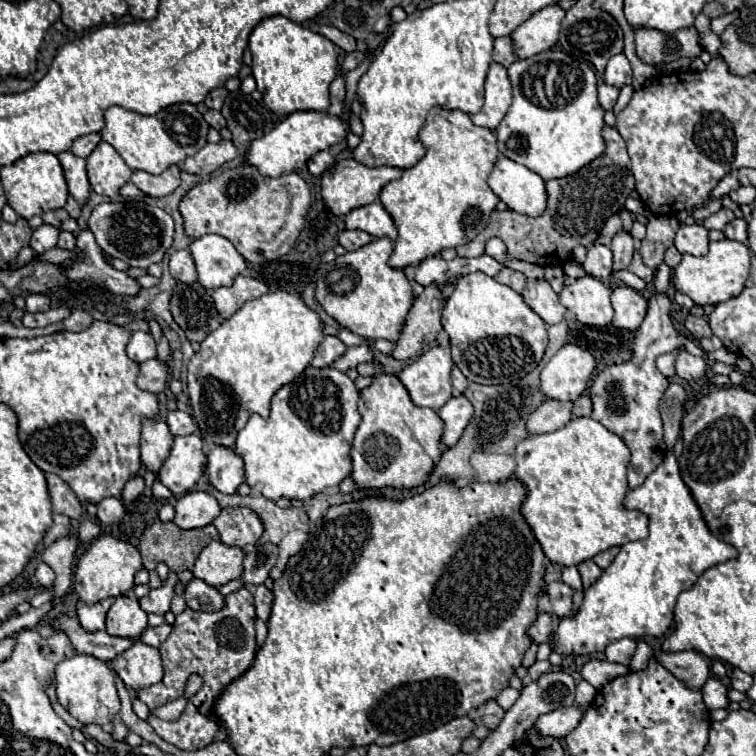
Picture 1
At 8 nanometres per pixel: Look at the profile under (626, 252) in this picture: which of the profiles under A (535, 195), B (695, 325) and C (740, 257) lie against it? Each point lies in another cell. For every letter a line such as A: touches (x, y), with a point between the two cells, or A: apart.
A: apart
B: apart
C: apart

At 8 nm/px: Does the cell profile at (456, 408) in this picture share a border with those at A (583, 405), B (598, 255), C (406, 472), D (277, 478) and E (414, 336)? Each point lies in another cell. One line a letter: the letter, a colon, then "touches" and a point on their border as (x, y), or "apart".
A: apart
B: apart
C: touches (442, 429)
D: apart
E: apart

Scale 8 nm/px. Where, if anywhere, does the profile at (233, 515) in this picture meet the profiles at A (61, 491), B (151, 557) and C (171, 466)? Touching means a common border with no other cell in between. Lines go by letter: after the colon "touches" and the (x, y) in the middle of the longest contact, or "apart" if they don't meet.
A: apart
B: touches (216, 530)
C: apart

